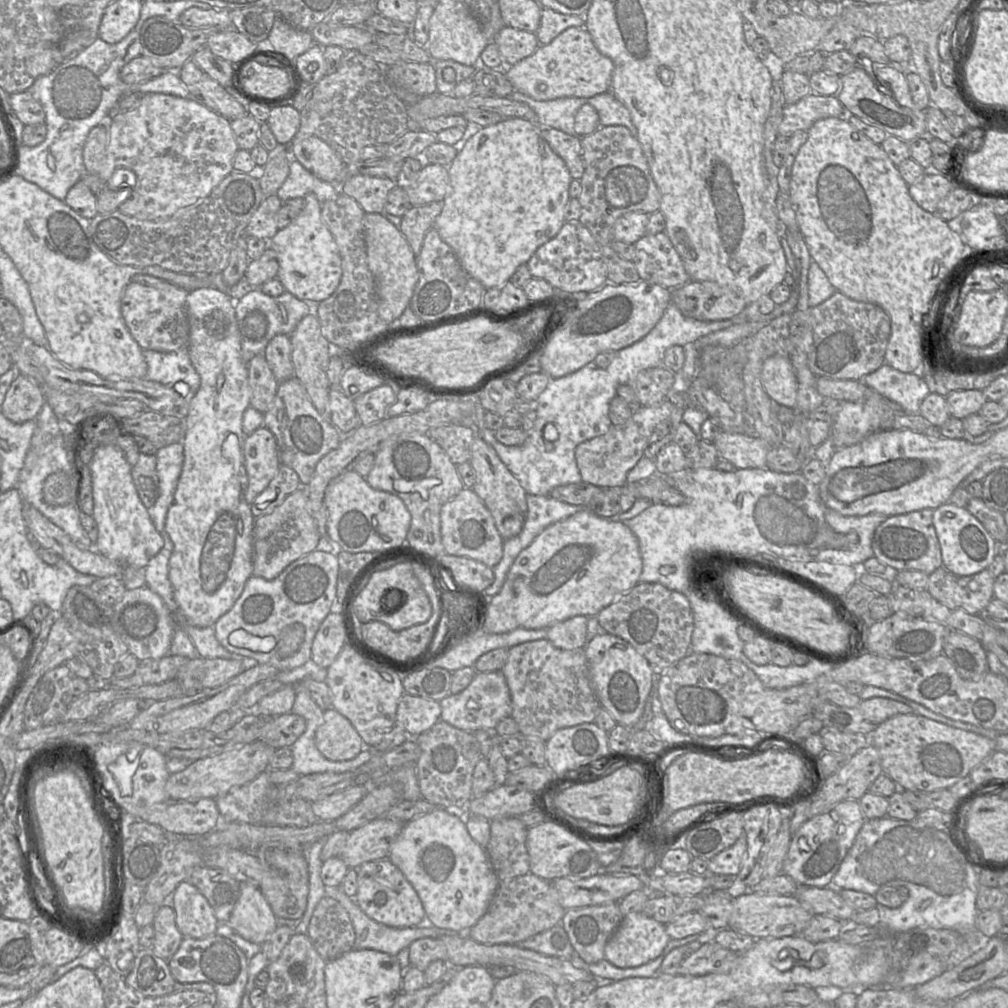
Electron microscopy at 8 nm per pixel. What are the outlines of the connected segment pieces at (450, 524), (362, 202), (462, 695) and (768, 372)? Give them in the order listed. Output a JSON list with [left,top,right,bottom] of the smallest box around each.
[[440,487,504,568],[339,175,397,213],[440,671,512,732],[761,354,798,408]]

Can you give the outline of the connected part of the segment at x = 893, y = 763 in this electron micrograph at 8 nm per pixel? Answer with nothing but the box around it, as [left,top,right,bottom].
[865,713,995,792]

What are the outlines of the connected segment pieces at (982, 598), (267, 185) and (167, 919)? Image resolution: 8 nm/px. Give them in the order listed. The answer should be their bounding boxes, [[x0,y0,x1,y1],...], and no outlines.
[[926,566,995,615],[257,144,291,198],[152,901,184,961]]

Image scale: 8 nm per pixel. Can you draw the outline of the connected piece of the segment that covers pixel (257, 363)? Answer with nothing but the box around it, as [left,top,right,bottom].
[248,354,279,414]

